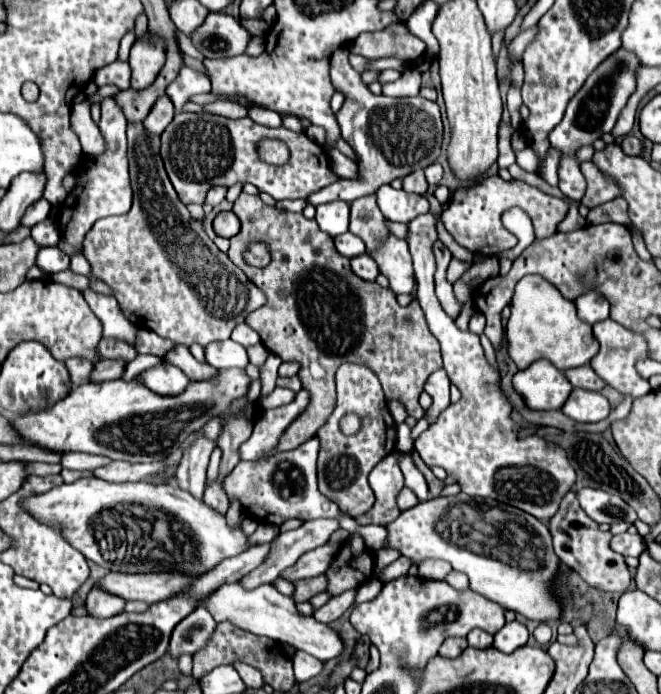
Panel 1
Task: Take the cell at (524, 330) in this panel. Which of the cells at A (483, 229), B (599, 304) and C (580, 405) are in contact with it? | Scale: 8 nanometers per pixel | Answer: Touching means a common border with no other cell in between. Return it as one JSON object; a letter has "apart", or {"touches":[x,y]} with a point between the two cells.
{"A":"apart","B":{"touches":[579,317]},"C":"apart"}

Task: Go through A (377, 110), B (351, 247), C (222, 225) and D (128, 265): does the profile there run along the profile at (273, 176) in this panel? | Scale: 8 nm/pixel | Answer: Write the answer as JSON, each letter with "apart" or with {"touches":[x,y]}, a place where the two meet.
{"A":{"touches":[323,188]},"B":"apart","C":"apart","D":{"touches":[167,174]}}

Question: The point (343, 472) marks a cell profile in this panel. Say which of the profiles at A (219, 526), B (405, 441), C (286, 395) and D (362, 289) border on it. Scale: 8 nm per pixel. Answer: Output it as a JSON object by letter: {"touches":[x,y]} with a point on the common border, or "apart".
{"A":"apart","B":{"touches":[396,436]},"C":"apart","D":{"touches":[336,387]}}

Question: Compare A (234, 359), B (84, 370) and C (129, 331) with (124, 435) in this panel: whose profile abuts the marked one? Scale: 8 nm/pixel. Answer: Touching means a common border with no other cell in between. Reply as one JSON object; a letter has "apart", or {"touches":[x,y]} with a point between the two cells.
{"A":{"touches":[231,367]},"B":{"touches":[81,383]},"C":"apart"}

